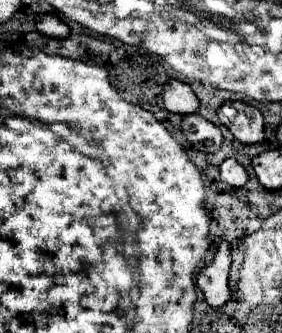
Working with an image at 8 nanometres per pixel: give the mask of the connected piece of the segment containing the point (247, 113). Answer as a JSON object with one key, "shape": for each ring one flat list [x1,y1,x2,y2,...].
{"shape":[[226,102,226,106,236,110,234,118,228,118,222,108,218,110,220,122,234,134,242,144,258,144,264,140,264,116,258,108,244,102]]}

